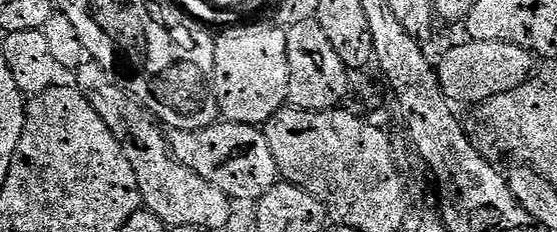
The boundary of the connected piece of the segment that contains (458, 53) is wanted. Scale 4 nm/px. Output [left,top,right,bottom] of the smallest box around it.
[436,40,535,106]

